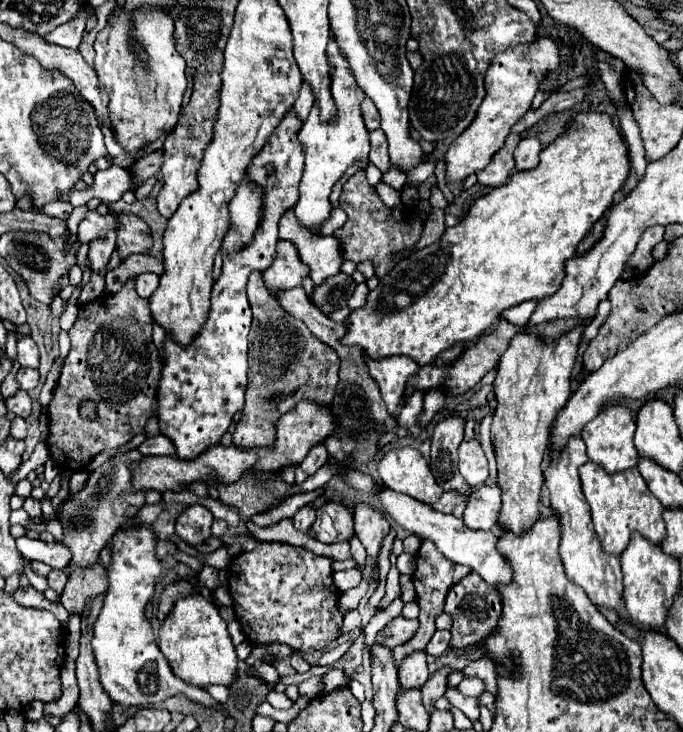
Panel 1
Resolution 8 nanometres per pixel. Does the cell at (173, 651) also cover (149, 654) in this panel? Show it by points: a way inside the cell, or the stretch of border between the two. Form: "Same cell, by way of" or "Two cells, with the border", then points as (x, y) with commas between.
Two cells, with the border (157, 638), (160, 651), (168, 660), (172, 671), (182, 681), (187, 681), (190, 685), (204, 688)

